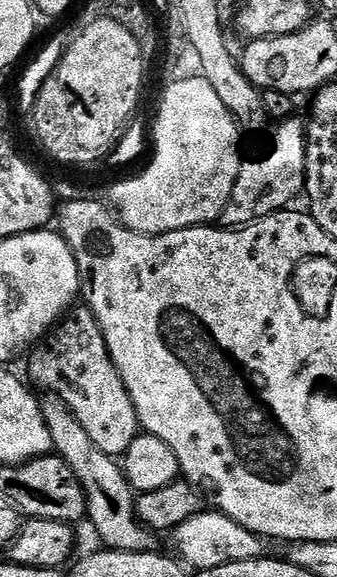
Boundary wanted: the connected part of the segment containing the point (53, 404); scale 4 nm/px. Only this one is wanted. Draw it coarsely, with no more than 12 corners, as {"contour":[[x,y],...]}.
{"contour":[[53,394],[40,399],[53,450],[85,493],[110,550],[156,551],[125,471]]}

